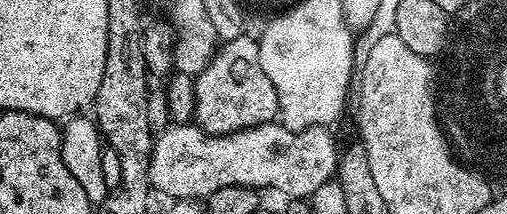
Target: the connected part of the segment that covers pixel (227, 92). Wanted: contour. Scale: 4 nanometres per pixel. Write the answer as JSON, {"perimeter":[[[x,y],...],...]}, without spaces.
{"perimeter":[[[247,33],[224,42],[202,73],[194,76],[194,84],[197,106],[193,122],[209,136],[244,131],[272,122],[279,114],[277,89],[273,89],[273,81],[269,81],[269,77],[265,77],[265,69],[261,69],[258,42],[250,39]]]}

